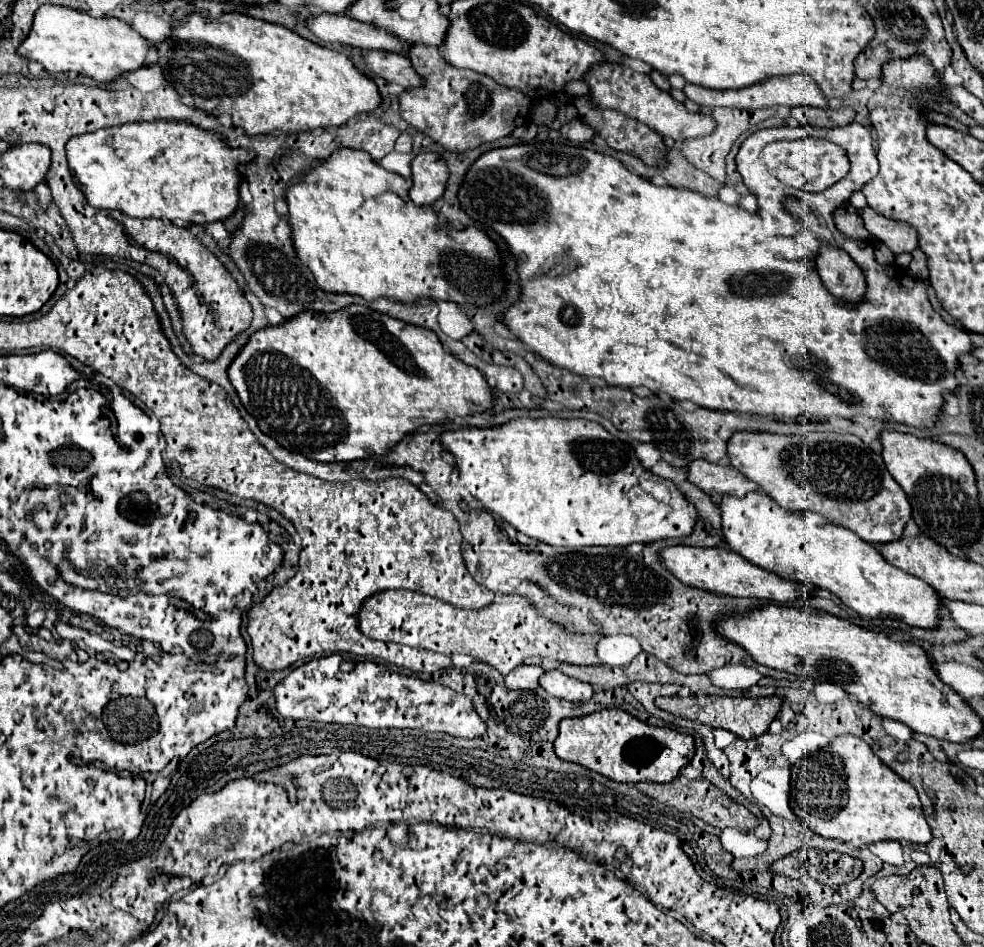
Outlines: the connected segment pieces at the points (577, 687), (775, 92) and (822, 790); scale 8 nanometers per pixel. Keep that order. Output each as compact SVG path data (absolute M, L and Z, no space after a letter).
M558 671L544 673L544 677L540 681L540 687L552 697L572 701L572 703L590 701L590 697L594 695L594 689L592 689L590 683L582 683L578 679L566 677L564 673L558 673Z
M790 75L790 77L768 77L760 83L754 83L750 87L734 89L734 91L714 91L714 89L702 89L696 85L686 83L684 93L688 99L698 103L700 107L736 107L736 109L762 109L772 105L784 105L784 107L798 107L798 105L812 105L812 107L824 107L826 95L818 89L818 85L806 77L806 75Z
M854 735L836 737L828 747L804 755L792 767L792 811L818 835L824 839L834 839L842 843L852 843L854 847L866 847L878 841L898 841L924 845L932 839L930 827L922 815L922 805L916 789L898 777L890 767L886 767L872 749Z

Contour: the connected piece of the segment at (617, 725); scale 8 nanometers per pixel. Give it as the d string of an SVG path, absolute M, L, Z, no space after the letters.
M618 709L564 719L560 723L560 735L554 741L554 749L562 761L578 763L618 783L670 783L694 757L694 741L690 735L682 735L668 727L646 725Z

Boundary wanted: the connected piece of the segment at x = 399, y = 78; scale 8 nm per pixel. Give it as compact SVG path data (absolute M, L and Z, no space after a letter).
M362 51L362 57L366 67L388 83L398 83L402 87L414 87L422 83L404 55L390 51Z

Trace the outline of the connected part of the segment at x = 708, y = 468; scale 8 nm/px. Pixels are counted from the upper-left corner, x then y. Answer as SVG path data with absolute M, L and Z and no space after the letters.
M692 461L686 467L690 483L700 487L708 495L734 495L744 497L748 491L756 491L758 487L746 479L740 471L726 463L708 463L708 461Z

